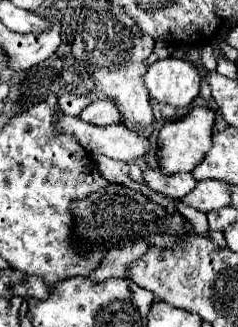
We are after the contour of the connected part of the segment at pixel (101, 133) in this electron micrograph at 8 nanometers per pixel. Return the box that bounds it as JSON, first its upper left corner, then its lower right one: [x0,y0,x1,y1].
[57,116,151,162]

